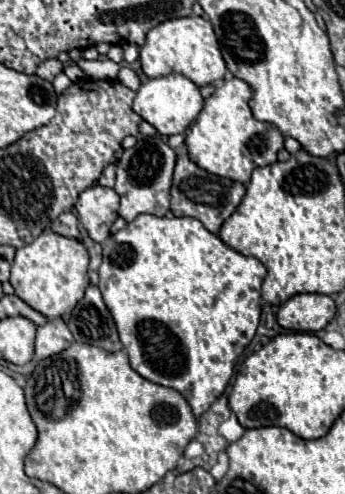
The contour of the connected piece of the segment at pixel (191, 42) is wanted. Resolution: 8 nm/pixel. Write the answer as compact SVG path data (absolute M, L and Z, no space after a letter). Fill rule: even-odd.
M202 16L174 18L174 20L166 20L154 26L148 32L146 42L140 46L140 64L142 64L142 72L148 78L158 78L158 76L178 72L190 78L196 86L204 86L214 80L222 80L226 72L226 64L222 60L212 24Z

